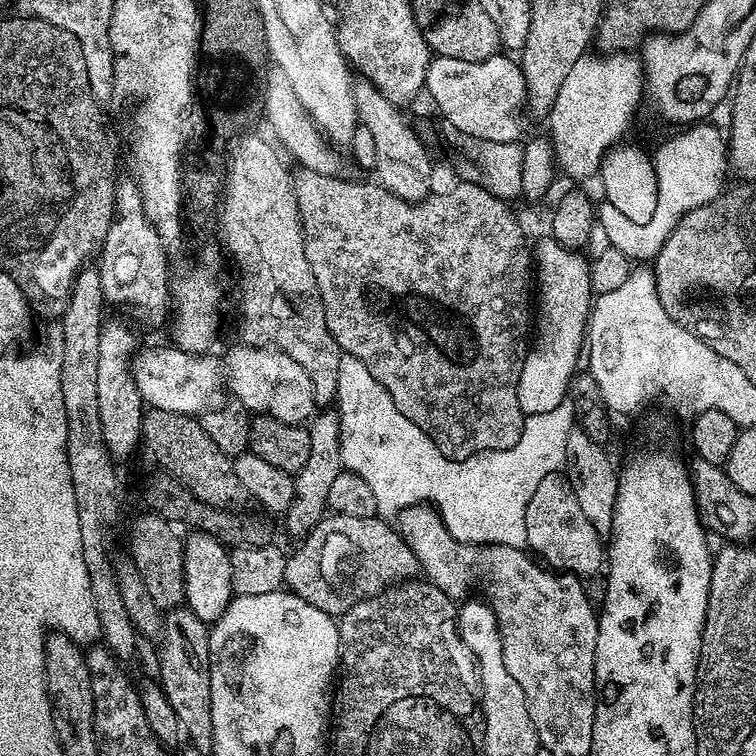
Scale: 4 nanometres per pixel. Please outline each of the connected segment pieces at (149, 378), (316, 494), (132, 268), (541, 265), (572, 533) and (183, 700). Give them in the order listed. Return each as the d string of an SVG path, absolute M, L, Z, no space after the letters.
M175 346L168 348L141 347L132 357L132 377L148 408L176 411L199 417L211 408L219 408L226 398L226 372L212 354L183 352Z
M320 410L311 417L307 425L310 434L310 458L302 465L302 470L294 474L292 481L292 500L288 503L288 511L283 513L282 520L288 527L288 532L297 538L307 536L308 531L316 525L319 520L324 519L329 511L327 495L334 478L342 470L340 462L340 418L335 411Z
M121 179L116 185L116 206L112 213L112 225L106 234L104 244L98 253L98 267L102 294L109 305L117 304L120 308L129 308L136 315L135 323L156 324L167 317L170 312L170 271L168 272L168 256L166 245L158 234L158 230L144 213L144 203L140 188L135 179Z
M545 238L540 240L537 244L534 244L534 276L538 281L538 288L540 284L540 325L535 325L534 328L534 339L531 341L526 358L522 362L522 374L518 378L518 406L522 409L525 416L533 416L534 414L546 414L546 410L554 410L554 406L558 406L564 399L569 395L568 387L571 386L571 376L576 372L576 363L581 363L582 353L586 348L586 337L588 334L588 317L591 313L592 306L594 303L594 293L590 286L590 270L588 269L589 261L583 260L580 257L579 251L571 248L564 248L561 244L556 243L551 238Z
M560 472L546 474L542 482L538 482L526 506L526 538L527 547L545 565L561 573L575 574L583 578L595 576L605 567L606 548L602 537L594 530L594 526L590 526L586 514L582 514L578 498L574 498L572 483L567 475Z
M187 606L173 608L164 616L164 630L158 641L160 647L160 676L158 683L163 688L174 714L178 714L183 735L198 751L211 753L214 746L214 718L210 714L210 646L208 645L209 625L203 624Z

